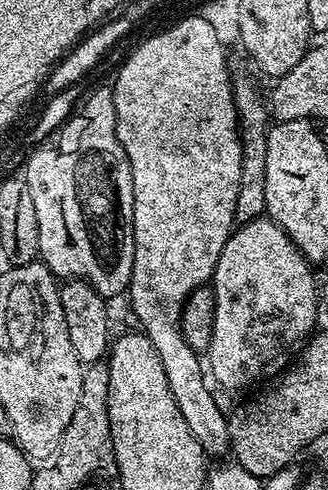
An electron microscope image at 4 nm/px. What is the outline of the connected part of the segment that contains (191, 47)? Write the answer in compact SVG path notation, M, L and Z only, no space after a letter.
M177 20L169 29L148 37L124 62L116 73L116 85L111 86L112 98L114 99L114 111L116 112L116 130L118 139L126 151L126 159L130 159L132 178L134 179L134 267L132 278L126 290L126 297L132 300L132 313L140 320L139 328L154 343L154 349L158 351L158 357L162 359L162 367L166 367L166 383L170 383L170 391L174 395L174 403L182 411L182 419L186 419L190 431L194 431L194 439L202 443L205 454L211 458L220 459L223 453L229 452L231 443L230 431L228 430L228 418L226 413L218 409L214 403L213 390L204 386L206 381L206 369L202 364L202 357L197 350L186 343L186 339L180 330L180 316L184 310L186 299L199 285L207 285L212 280L212 273L218 263L218 255L222 255L222 247L226 247L228 238L234 232L235 221L235 199L238 198L239 179L242 176L242 143L240 142L240 126L236 123L236 108L232 98L232 78L228 61L224 58L224 45L222 33L206 28L202 23L182 23Z

